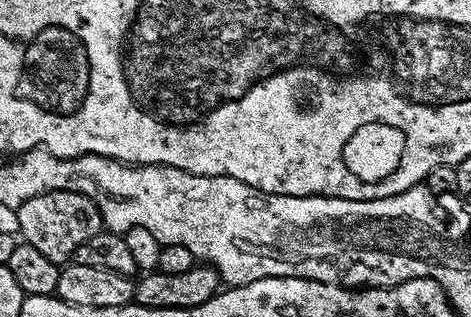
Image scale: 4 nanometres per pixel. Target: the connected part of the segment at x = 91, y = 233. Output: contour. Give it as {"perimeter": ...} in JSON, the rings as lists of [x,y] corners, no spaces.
{"perimeter":[[[43,191],[38,197],[30,197],[21,207],[16,208],[18,213],[19,238],[23,242],[34,245],[50,261],[61,265],[67,264],[73,258],[85,241],[90,241],[104,227],[98,205],[82,193],[73,191]]]}

